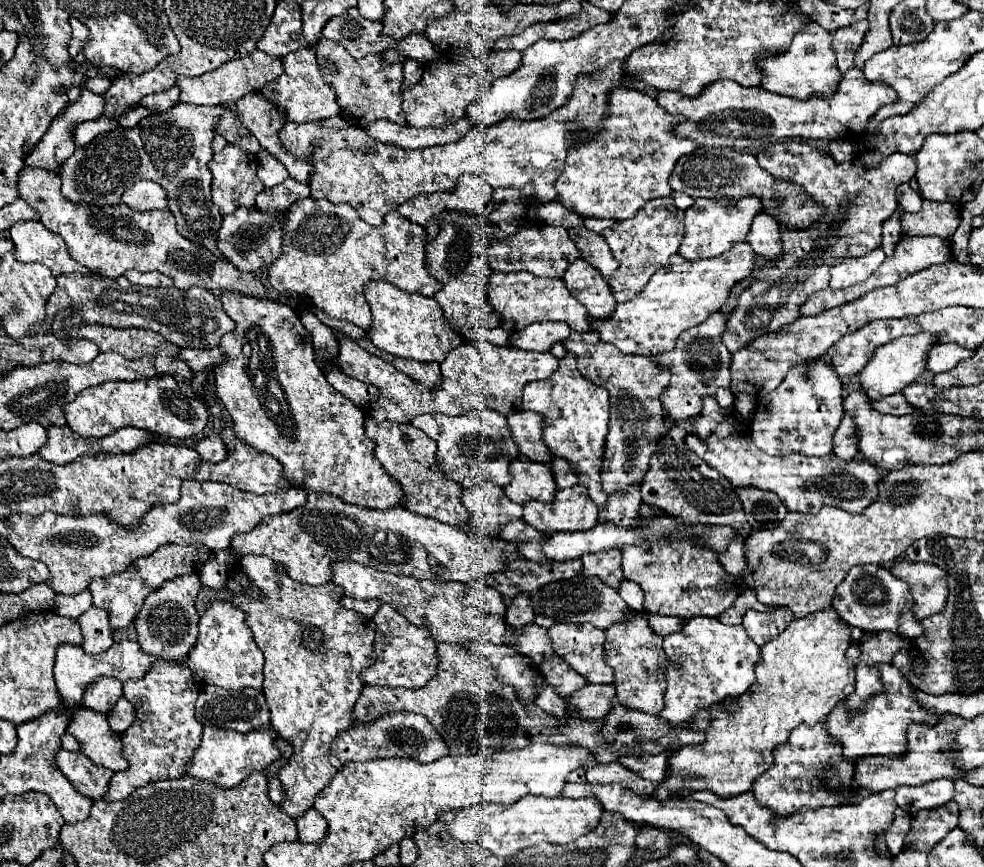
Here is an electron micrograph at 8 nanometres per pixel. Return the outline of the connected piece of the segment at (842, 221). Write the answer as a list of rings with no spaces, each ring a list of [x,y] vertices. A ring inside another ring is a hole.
[[[784,139],[778,141],[776,145],[768,147],[766,151],[762,151],[758,155],[758,163],[770,171],[774,177],[780,179],[790,179],[798,185],[804,185],[806,191],[818,199],[824,207],[826,207],[826,217],[822,219],[822,223],[818,227],[812,227],[810,231],[790,231],[790,229],[780,229],[782,231],[782,241],[784,241],[784,257],[776,263],[766,263],[764,269],[756,271],[756,279],[752,281],[752,285],[738,297],[738,307],[734,309],[732,317],[726,323],[726,331],[722,335],[722,343],[728,347],[730,353],[736,353],[742,347],[748,347],[754,339],[758,339],[760,335],[766,333],[778,333],[784,325],[796,321],[800,317],[800,305],[816,291],[826,289],[828,287],[828,279],[830,279],[830,267],[834,263],[840,263],[842,259],[848,257],[858,257],[858,255],[866,255],[872,249],[880,247],[882,243],[882,223],[886,219],[890,219],[890,215],[898,209],[896,203],[896,187],[904,181],[910,181],[916,173],[916,161],[912,155],[902,155],[902,153],[894,153],[888,155],[880,167],[876,167],[874,171],[866,169],[860,165],[860,161],[848,161],[848,163],[836,163],[832,159],[832,155],[828,153],[820,153],[818,149],[814,149],[812,145],[806,143],[796,143],[792,139]]]

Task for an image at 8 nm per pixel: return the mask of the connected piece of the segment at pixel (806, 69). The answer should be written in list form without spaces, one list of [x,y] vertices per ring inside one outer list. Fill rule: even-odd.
[[[812,23],[810,27],[806,27],[806,31],[800,31],[794,37],[794,43],[790,45],[790,51],[786,51],[786,55],[780,55],[778,59],[762,59],[762,73],[764,73],[762,81],[764,89],[796,99],[810,99],[810,97],[826,99],[838,89],[838,83],[842,79],[842,73],[836,67],[832,35],[818,23]]]

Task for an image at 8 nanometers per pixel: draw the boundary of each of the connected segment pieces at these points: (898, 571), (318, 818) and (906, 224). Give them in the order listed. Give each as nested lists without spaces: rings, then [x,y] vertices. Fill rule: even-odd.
[[[898,561],[892,567],[892,575],[910,583],[914,595],[914,615],[916,619],[926,619],[942,607],[946,607],[946,571],[930,563],[908,563]]]
[[[308,809],[302,817],[296,819],[296,825],[298,841],[302,843],[322,843],[328,833],[328,823],[316,809]]]
[[[924,201],[918,213],[902,213],[900,227],[902,235],[936,235],[948,239],[954,235],[960,223],[960,211],[952,203]]]

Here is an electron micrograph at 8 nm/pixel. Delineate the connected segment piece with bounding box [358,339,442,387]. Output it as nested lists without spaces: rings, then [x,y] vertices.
[[[360,339],[358,341],[368,353],[380,357],[382,361],[394,365],[398,371],[404,371],[408,377],[412,377],[414,381],[426,385],[426,387],[436,387],[440,383],[440,365],[438,363],[420,363],[420,361],[412,361],[412,359],[404,359],[404,357],[394,357],[386,351],[380,351],[370,339]]]

